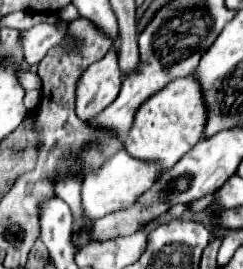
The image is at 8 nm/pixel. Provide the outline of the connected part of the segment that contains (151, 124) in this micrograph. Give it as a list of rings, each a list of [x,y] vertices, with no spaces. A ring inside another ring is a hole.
[[[188,75],[182,79],[170,81],[162,91],[154,93],[134,115],[132,129],[124,141],[126,153],[140,161],[154,163],[160,171],[170,169],[180,161],[184,153],[188,153],[204,133],[206,125],[206,105],[202,99],[200,85]]]

